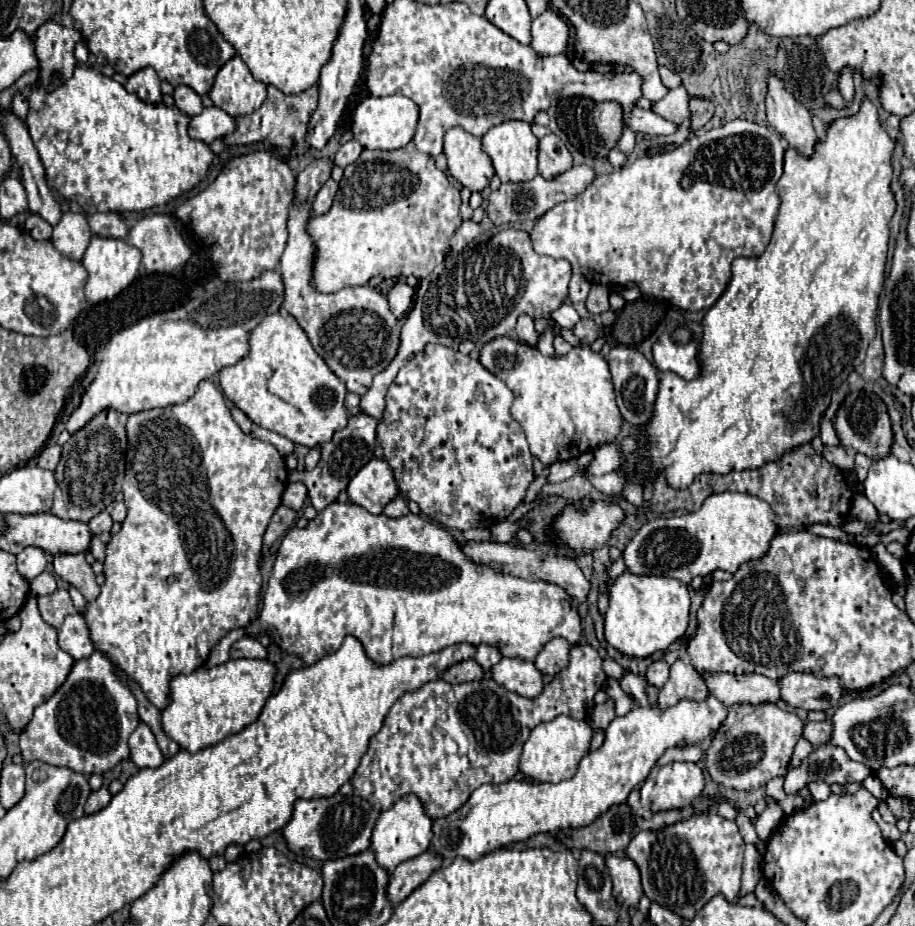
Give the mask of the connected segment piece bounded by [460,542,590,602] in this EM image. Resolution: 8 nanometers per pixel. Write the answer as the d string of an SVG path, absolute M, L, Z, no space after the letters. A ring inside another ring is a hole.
M466 542L460 548L472 562L486 564L486 566L494 568L496 572L518 576L518 578L524 578L524 580L544 580L544 582L558 584L578 602L586 602L586 598L588 598L590 580L582 574L582 570L576 566L574 560L566 558L562 552L558 552L558 550L554 550L546 544L532 544L530 548L524 548L524 546L496 544L496 542Z

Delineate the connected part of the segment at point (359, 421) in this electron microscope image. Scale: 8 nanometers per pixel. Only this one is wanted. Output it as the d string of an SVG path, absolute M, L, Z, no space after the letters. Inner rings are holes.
M356 412L348 418L348 424L338 430L330 442L322 444L322 456L318 466L312 472L300 474L298 480L302 480L308 488L308 494L312 494L312 506L316 512L322 512L328 504L332 504L340 490L348 486L350 476L354 476L366 462L374 458L374 446L376 446L376 424L378 420L374 416L368 416L364 412Z

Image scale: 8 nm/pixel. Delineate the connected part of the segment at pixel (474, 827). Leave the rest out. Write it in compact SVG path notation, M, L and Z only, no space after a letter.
M708 696L704 704L682 700L668 710L658 710L656 706L640 708L638 704L634 704L626 716L614 718L610 722L610 726L606 728L604 744L596 752L582 758L578 772L572 778L558 784L524 780L484 784L472 792L462 808L446 818L436 818L432 822L434 836L430 848L446 862L454 860L456 856L474 862L492 850L506 848L514 842L524 842L538 832L586 826L594 822L600 814L604 814L610 806L626 802L630 790L646 780L650 768L664 754L666 748L696 744L698 740L712 736L724 722L726 714L726 706L720 704L720 700L716 700L714 696Z

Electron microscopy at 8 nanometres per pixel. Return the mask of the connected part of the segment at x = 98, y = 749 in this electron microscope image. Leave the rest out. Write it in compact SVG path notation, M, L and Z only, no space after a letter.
M94 652L86 660L78 660L58 692L40 704L34 718L20 736L24 762L40 760L52 766L66 766L84 776L104 774L122 760L130 758L128 736L138 724L136 698L126 684L112 676L112 662Z

